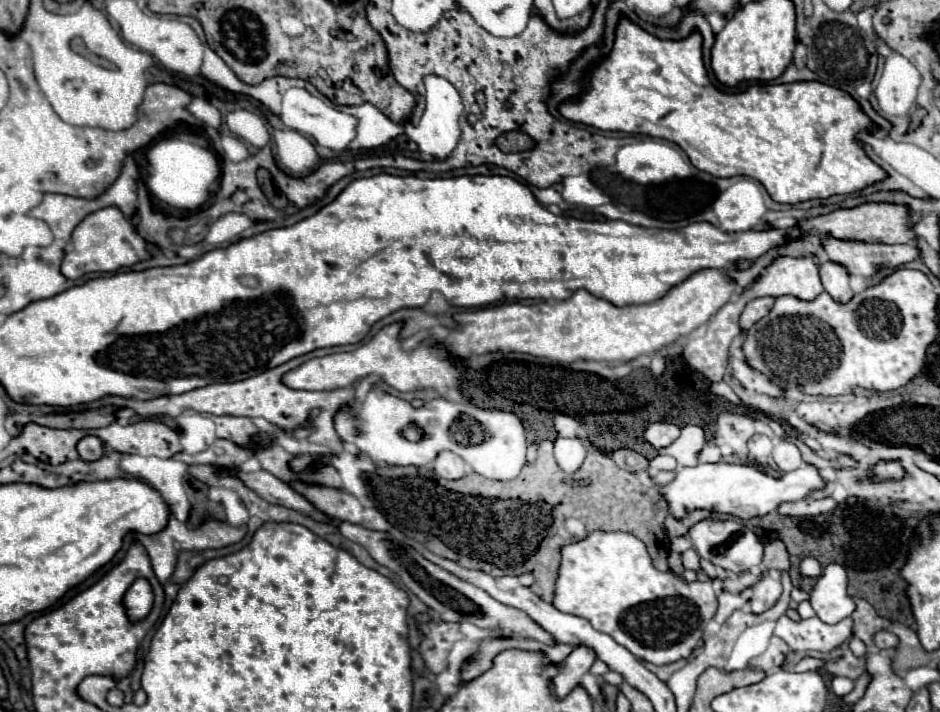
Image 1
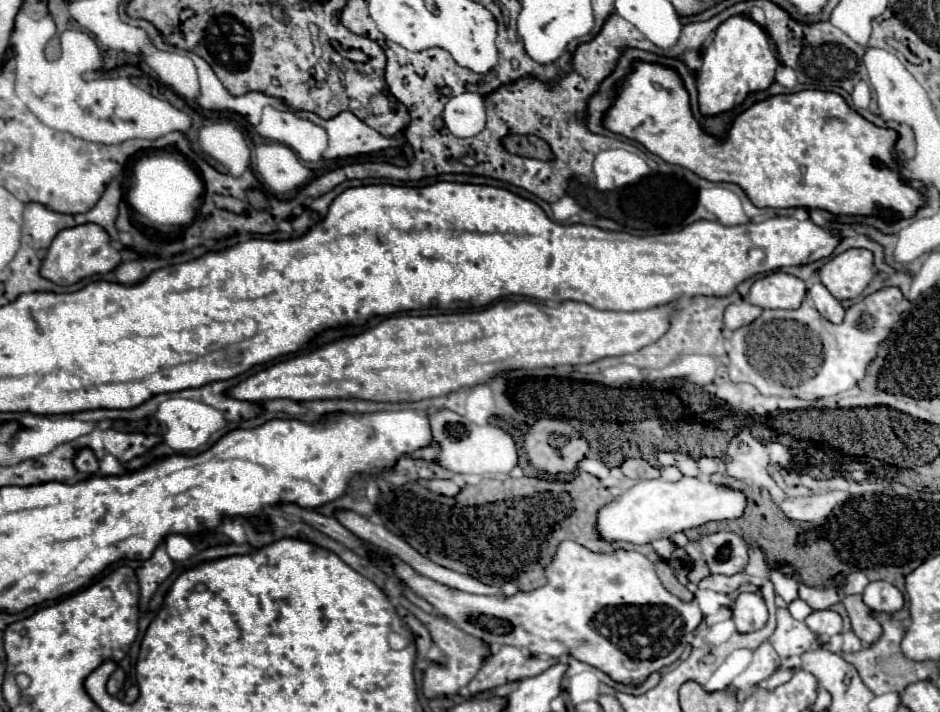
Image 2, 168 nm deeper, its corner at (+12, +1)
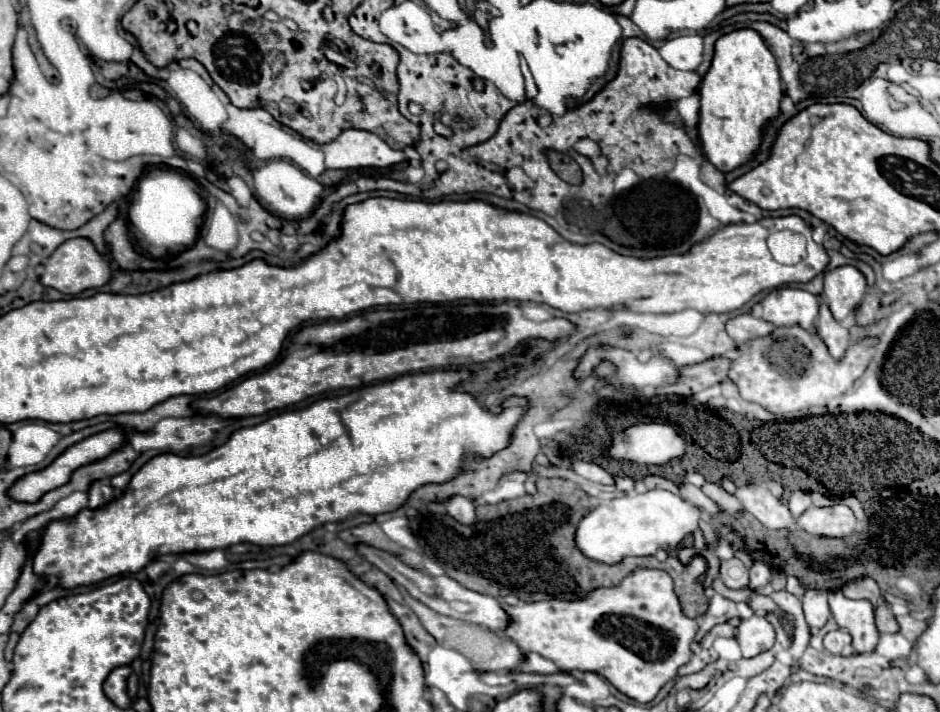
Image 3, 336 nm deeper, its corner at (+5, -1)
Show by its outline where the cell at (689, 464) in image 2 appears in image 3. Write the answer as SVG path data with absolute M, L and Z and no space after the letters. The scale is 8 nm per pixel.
M705 482L705 484L701 486L701 492L707 494L711 500L715 500L721 508L725 508L725 510L729 510L731 514L739 516L739 512L741 512L739 500L737 500L733 494L729 494L723 486L719 486L719 484L715 484L715 482Z

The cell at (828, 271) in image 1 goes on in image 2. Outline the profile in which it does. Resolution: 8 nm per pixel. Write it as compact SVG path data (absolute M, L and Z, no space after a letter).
M814 284L810 290L808 290L808 298L812 302L812 306L826 318L830 320L832 324L840 324L842 318L844 318L844 308L842 304L822 286L822 284Z

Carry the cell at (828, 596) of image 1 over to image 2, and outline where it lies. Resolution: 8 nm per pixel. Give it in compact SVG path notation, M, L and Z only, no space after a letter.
M832 610L812 612L812 614L806 618L806 624L808 624L808 628L810 628L816 636L826 636L826 638L830 638L830 636L842 632L842 618L840 618L840 614L832 612Z

